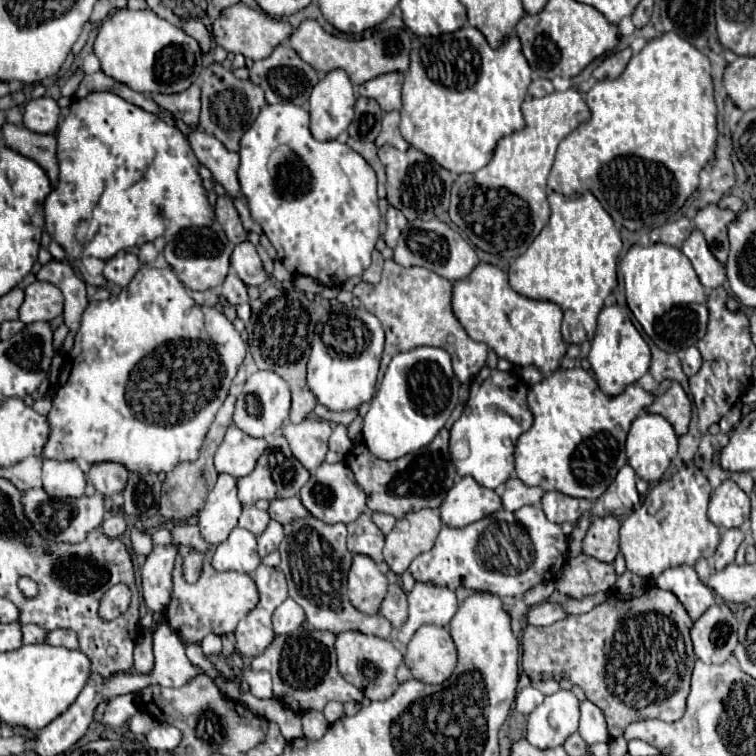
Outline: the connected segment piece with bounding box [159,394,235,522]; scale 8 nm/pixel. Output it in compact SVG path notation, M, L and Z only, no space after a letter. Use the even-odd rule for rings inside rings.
M229 394L227 400L223 402L221 410L217 412L215 416L215 422L211 424L209 432L207 432L207 438L203 442L203 448L201 448L201 456L199 460L195 462L183 462L179 466L175 466L175 470L171 470L163 482L163 492L161 492L161 514L169 520L175 520L175 522L181 522L181 520L187 520L191 516L195 516L203 504L205 504L205 498L209 494L209 490L215 486L215 480L217 480L217 470L213 466L213 456L219 448L219 444L223 442L223 436L231 424L231 418L233 418L233 406L235 406L235 396Z

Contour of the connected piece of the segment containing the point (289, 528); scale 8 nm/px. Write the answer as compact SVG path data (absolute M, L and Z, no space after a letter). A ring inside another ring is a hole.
M303 518L285 524L285 538L279 546L281 570L287 576L289 598L303 606L307 622L315 630L329 630L333 634L345 630L359 630L383 640L389 640L393 626L381 616L367 616L351 606L347 598L347 572L351 566L351 554L345 546L347 528L345 524L325 524L317 518Z

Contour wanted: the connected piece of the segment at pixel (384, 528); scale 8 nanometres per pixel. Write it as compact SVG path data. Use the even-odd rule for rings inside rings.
M371 512L371 520L379 526L379 530L383 534L389 534L391 528L395 526L395 518L389 516L389 514L383 514L383 512Z

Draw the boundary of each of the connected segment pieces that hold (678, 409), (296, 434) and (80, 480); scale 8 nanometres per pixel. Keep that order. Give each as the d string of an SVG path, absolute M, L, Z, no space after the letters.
M667 380L659 386L659 392L655 396L657 396L657 400L647 408L647 412L667 418L671 422L671 426L675 428L677 436L683 436L689 428L691 404L689 404L689 398L687 398L685 390L681 388L681 384Z
M307 418L301 424L287 424L283 428L283 436L287 438L293 456L313 472L325 460L331 426L327 420Z
M43 460L43 488L49 496L79 498L85 492L85 476L77 462Z

